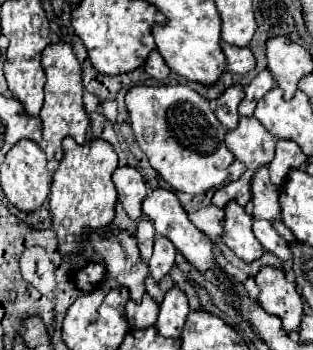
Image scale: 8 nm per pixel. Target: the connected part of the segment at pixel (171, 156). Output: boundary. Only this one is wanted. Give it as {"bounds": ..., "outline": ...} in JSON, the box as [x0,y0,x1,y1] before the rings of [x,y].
{"bounds":[126,86,234,194],"outline":[[[134,86],[126,94],[130,124],[150,166],[178,192],[202,194],[218,188],[228,178],[228,166],[234,154],[226,150],[226,126],[216,118],[212,104],[196,94],[190,86]]]}

